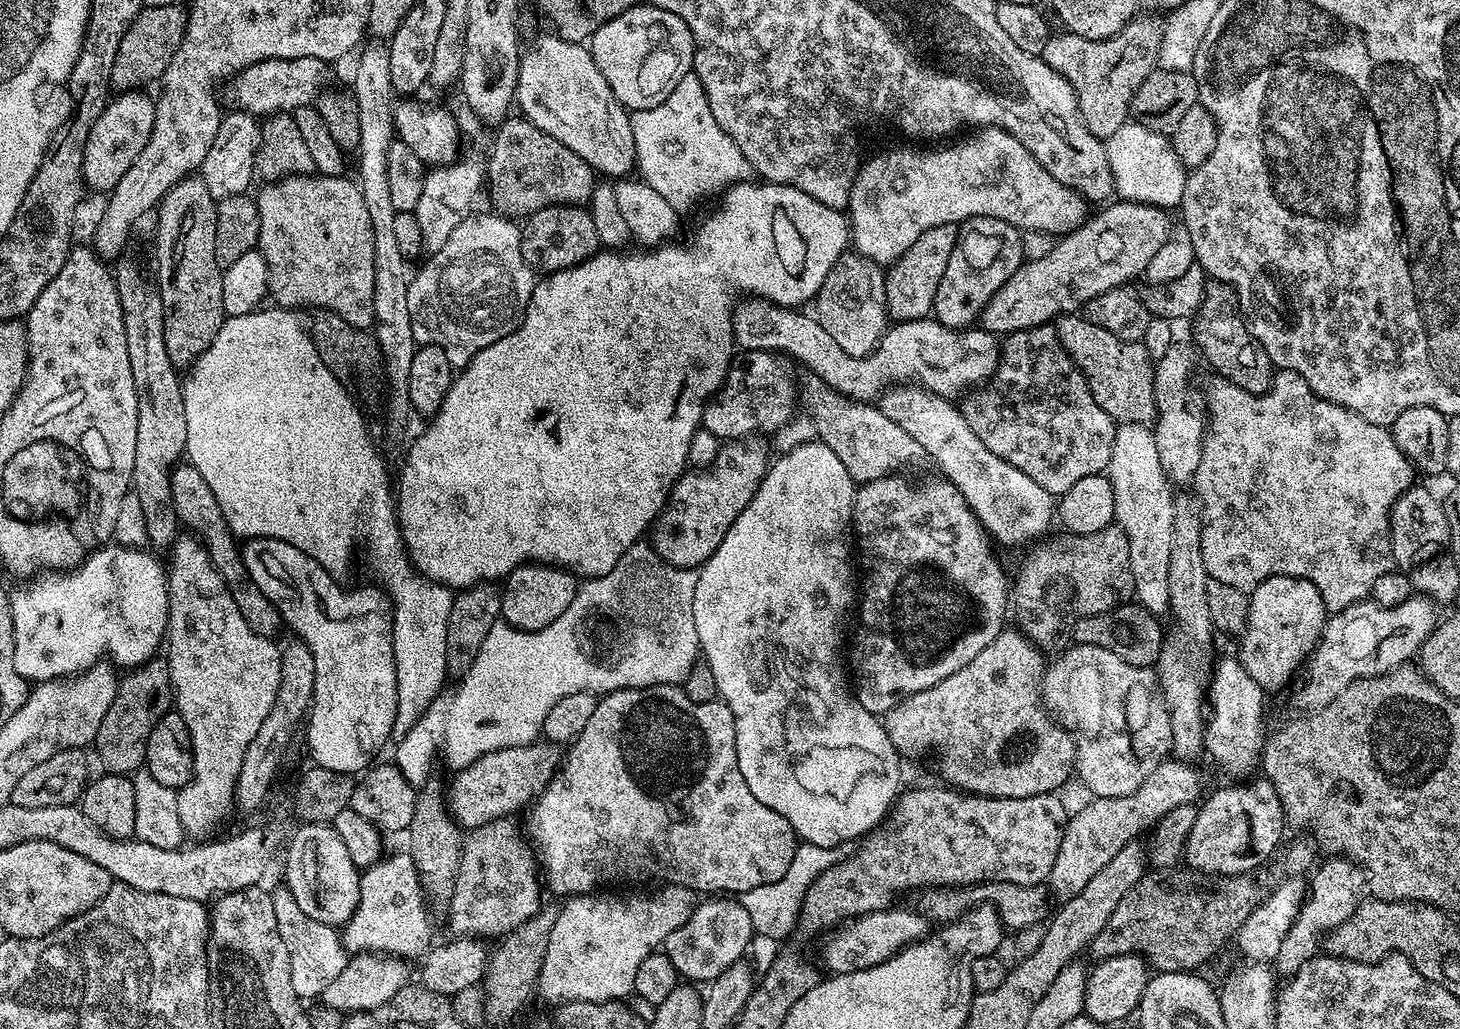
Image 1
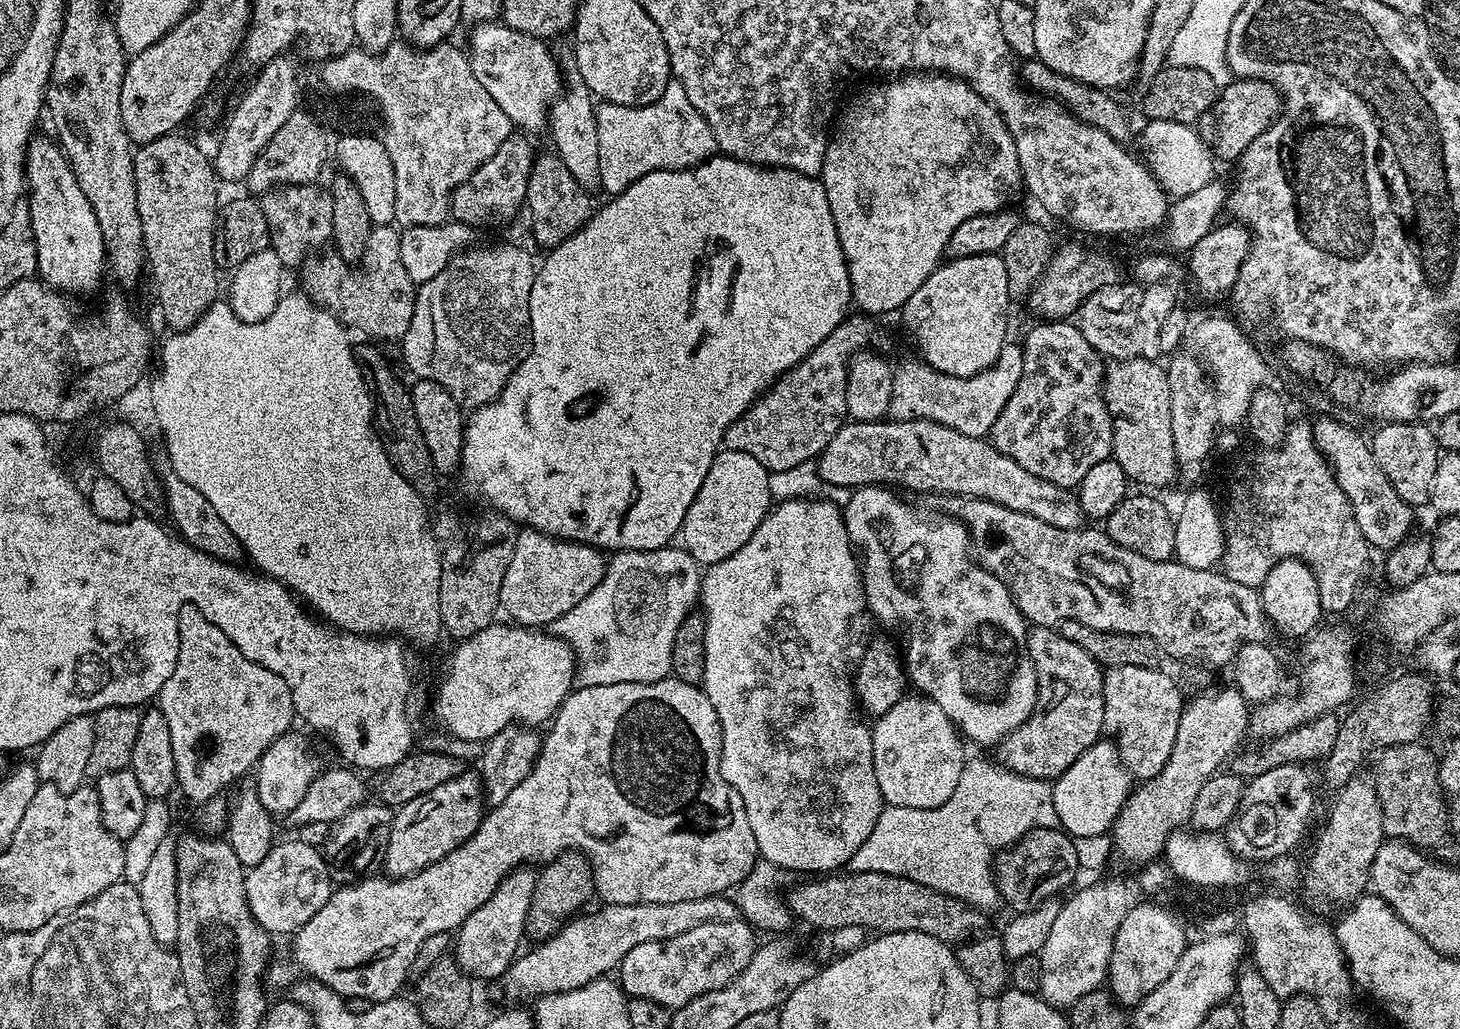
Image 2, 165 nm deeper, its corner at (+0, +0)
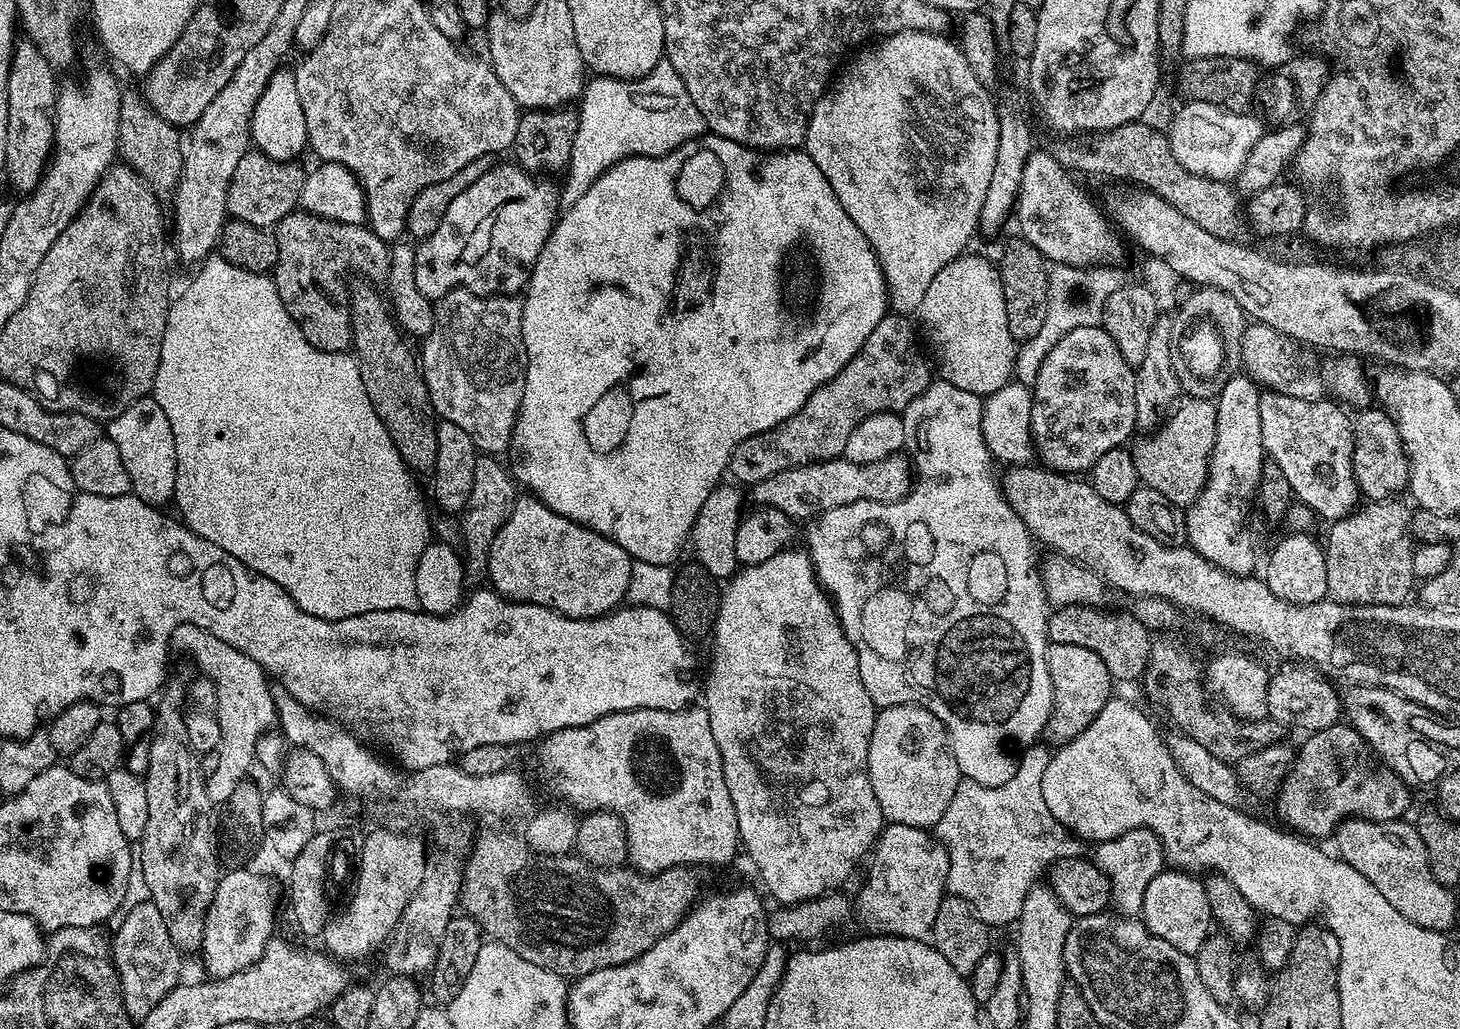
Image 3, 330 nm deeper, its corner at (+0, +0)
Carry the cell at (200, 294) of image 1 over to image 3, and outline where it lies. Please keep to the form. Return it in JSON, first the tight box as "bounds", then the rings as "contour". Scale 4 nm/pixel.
{"bounds":[118,91,184,194],"contour":[[[143,91],[120,93],[120,113],[118,114],[118,145],[119,155],[123,163],[134,169],[138,175],[149,184],[154,186],[155,191],[164,194],[164,191],[175,189],[183,170],[184,153],[177,125],[167,124],[157,114],[147,100],[144,99]]]}

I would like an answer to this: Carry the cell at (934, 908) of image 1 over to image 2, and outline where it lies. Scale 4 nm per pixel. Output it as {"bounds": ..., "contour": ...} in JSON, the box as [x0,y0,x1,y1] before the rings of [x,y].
{"bounds":[786,871,988,946],"contour":[[[845,871],[843,874],[824,874],[819,878],[808,878],[805,884],[796,884],[788,892],[786,905],[788,911],[798,921],[805,920],[821,930],[831,930],[842,926],[858,926],[871,930],[876,934],[889,932],[921,932],[938,938],[941,944],[949,946],[959,945],[961,942],[971,940],[977,934],[983,933],[988,920],[983,911],[974,908],[958,897],[950,897],[930,886],[920,885],[910,878],[882,873],[856,873]]]}

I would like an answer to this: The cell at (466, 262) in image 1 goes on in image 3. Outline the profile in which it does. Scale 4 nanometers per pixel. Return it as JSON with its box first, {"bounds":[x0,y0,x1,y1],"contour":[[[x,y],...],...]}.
{"bounds":[418,287,528,453],"contour":[[[462,287],[447,292],[441,300],[435,301],[434,307],[434,330],[423,337],[424,353],[421,351],[418,356],[432,409],[440,420],[449,420],[454,422],[454,426],[462,426],[481,453],[507,453],[528,377],[528,355],[522,338],[524,306],[521,297],[516,294],[476,296],[469,288]]]}

